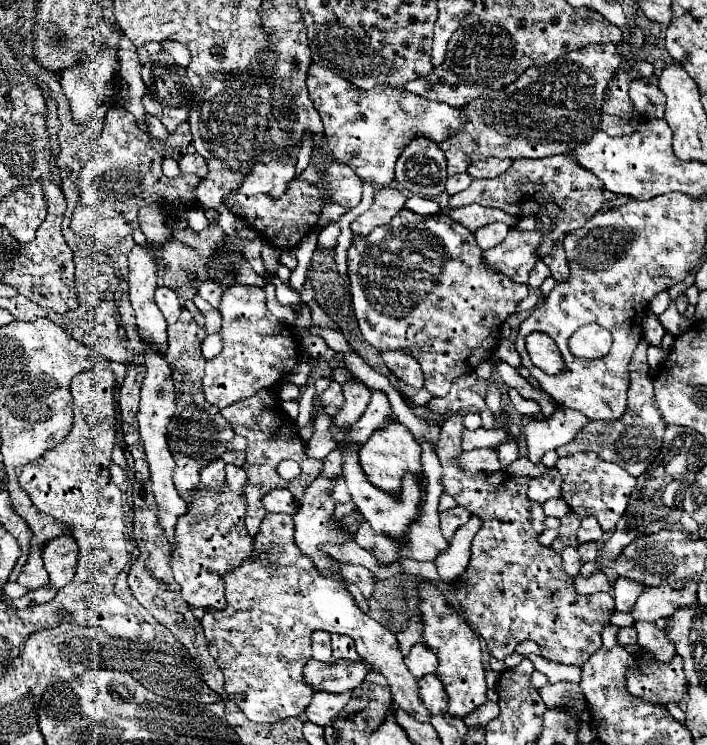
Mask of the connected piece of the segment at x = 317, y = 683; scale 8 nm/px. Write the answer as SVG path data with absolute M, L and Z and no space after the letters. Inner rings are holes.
M311 658L307 662L307 670L303 670L313 690L327 690L327 692L353 690L355 686L359 686L359 682L363 682L367 672L369 672L367 662L363 660L351 662L347 658L339 658L335 664L317 662Z

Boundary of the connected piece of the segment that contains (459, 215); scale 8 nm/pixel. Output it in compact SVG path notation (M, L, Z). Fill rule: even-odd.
M469 204L469 206L457 208L457 210L443 208L441 214L451 216L455 222L461 222L461 224L467 226L471 232L475 232L477 228L487 226L487 224L491 224L491 222L503 222L503 224L507 224L509 228L515 228L515 226L517 226L517 218L515 218L515 216L507 214L505 210L487 208L487 206L481 206L481 204Z

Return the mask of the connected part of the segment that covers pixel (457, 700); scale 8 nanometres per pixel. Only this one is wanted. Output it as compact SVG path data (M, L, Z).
M421 582L421 616L425 624L423 642L437 652L439 666L435 674L443 680L443 686L449 696L449 712L453 716L465 718L473 710L477 710L481 704L487 702L487 684L485 684L485 668L481 662L481 644L477 634L469 628L469 624L457 614L455 608L447 604L443 594L429 582Z

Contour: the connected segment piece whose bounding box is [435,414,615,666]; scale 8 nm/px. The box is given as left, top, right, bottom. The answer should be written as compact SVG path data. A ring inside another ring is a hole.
M451 414L443 426L439 440L435 442L435 452L443 468L443 488L449 496L457 500L459 506L467 508L471 514L479 516L483 526L473 538L471 544L471 560L463 576L457 578L453 584L453 594L469 620L469 624L477 630L477 634L487 642L489 652L503 660L505 656L513 654L517 644L523 640L533 640L541 648L541 656L553 662L571 664L571 666L583 666L587 658L601 648L601 630L609 624L611 614L615 612L615 602L611 594L597 592L589 596L575 594L571 576L563 574L561 556L539 542L539 534L545 530L545 512L539 502L531 502L527 498L527 486L531 482L529 476L509 476L503 484L493 486L489 482L487 472L479 472L475 476L469 476L457 462L457 458L463 454L461 442L463 442L463 416Z

